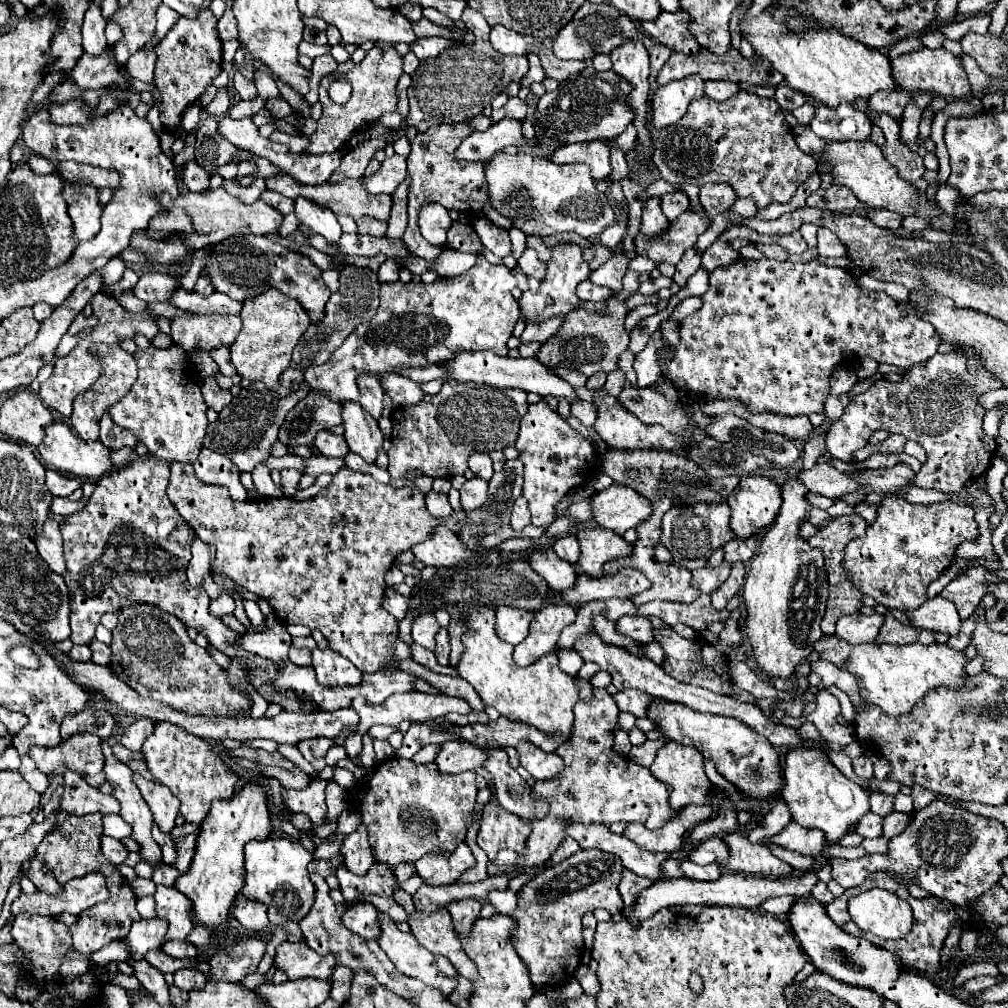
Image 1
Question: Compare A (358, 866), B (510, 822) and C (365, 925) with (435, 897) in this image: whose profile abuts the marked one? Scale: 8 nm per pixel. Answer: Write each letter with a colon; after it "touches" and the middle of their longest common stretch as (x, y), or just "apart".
A: apart
B: touches (501, 873)
C: apart

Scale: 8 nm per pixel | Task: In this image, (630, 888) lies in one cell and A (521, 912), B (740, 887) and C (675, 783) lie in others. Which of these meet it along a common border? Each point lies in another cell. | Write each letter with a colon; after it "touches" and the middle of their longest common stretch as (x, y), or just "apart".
A: touches (619, 890)
B: touches (637, 895)
C: apart

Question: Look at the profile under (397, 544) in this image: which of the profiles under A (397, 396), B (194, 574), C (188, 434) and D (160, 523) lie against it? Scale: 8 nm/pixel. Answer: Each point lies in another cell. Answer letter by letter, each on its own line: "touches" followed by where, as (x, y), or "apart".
A: apart
B: touches (210, 544)
C: touches (182, 463)
D: touches (175, 506)

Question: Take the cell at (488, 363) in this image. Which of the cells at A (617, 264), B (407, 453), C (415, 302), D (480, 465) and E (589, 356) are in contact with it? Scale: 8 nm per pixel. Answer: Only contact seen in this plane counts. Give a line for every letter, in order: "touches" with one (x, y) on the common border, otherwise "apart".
A: apart
B: touches (488, 385)
C: touches (475, 351)
D: apart
E: touches (543, 363)

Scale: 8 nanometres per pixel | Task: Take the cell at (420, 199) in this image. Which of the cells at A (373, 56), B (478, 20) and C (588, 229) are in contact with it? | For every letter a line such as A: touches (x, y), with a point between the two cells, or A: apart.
A: apart
B: touches (444, 123)
C: touches (487, 184)

